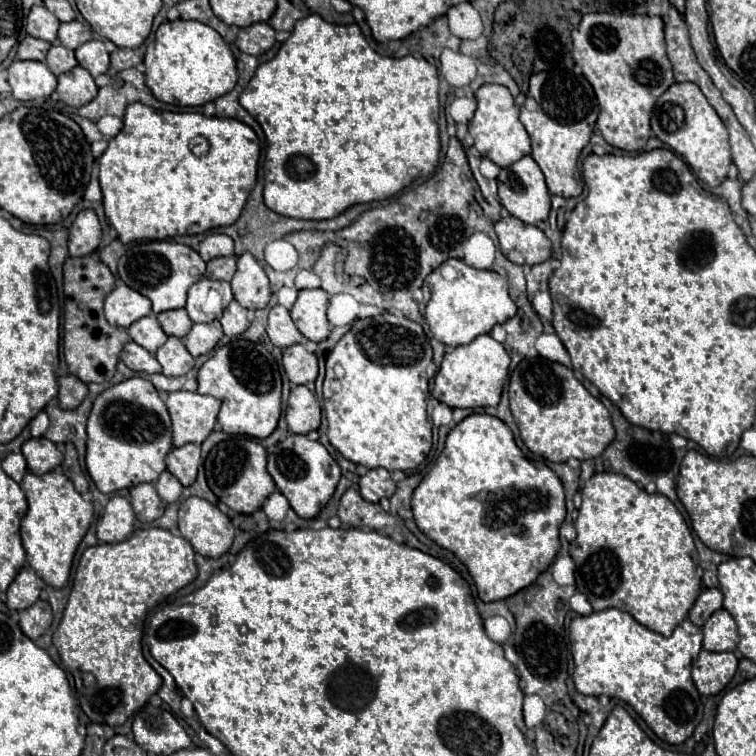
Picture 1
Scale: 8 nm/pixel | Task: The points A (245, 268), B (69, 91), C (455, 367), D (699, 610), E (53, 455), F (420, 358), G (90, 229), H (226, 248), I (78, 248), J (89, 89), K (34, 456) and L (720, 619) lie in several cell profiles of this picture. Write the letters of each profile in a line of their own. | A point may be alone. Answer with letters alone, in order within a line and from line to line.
A
B J
C
D
E K
F
G I
H
L

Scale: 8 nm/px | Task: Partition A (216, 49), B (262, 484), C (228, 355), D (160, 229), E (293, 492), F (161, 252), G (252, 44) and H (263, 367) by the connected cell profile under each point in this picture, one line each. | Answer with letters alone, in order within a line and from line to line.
A
B
C H
D
E
F
G

